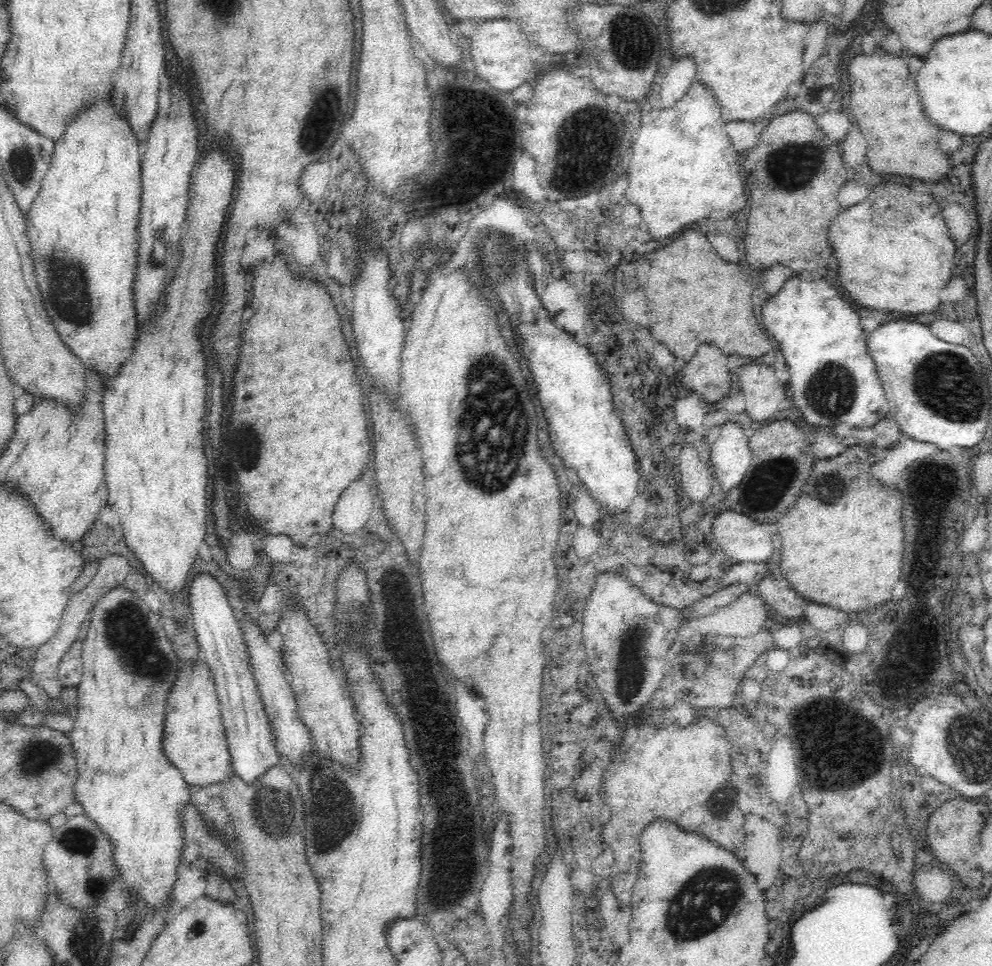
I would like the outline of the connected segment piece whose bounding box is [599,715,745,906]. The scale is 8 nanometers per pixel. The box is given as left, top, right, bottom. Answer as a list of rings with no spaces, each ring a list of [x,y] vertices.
[[[647,715],[641,719],[628,732],[628,738],[620,743],[621,753],[616,754],[618,770],[611,776],[601,776],[602,784],[599,789],[604,790],[604,804],[608,807],[608,818],[603,821],[601,836],[603,845],[612,850],[614,855],[612,876],[608,879],[618,899],[620,906],[628,906],[634,885],[639,875],[641,862],[641,844],[639,843],[642,830],[656,818],[666,818],[670,822],[676,822],[684,830],[703,834],[705,838],[713,840],[721,848],[733,851],[740,859],[745,857],[745,815],[738,808],[733,758],[730,756],[730,744],[724,727],[717,723],[712,716],[695,717],[688,726],[680,726],[670,722],[666,726],[658,726],[655,722],[649,722]]]

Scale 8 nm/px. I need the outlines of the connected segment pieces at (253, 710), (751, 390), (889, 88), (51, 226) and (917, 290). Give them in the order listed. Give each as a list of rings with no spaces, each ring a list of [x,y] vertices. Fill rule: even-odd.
[[[208,573],[198,574],[186,596],[191,612],[190,628],[198,643],[199,659],[210,669],[221,706],[221,719],[230,757],[232,775],[246,785],[258,782],[268,770],[278,766],[281,757],[275,748],[273,733],[257,681],[247,655],[247,645],[239,618],[228,602],[220,584]]]
[[[746,364],[740,368],[740,380],[742,390],[746,392],[746,412],[752,416],[752,420],[768,420],[778,412],[778,406],[774,408],[774,402],[786,398],[786,390],[776,386],[774,388],[774,368],[766,364]]]
[[[876,48],[870,56],[854,56],[847,69],[844,80],[852,94],[852,114],[868,140],[868,164],[872,172],[912,176],[924,182],[938,182],[947,176],[950,162],[938,148],[940,128],[926,118],[916,94],[916,80],[906,62]]]
[[[113,99],[100,101],[92,105],[87,111],[82,111],[73,121],[68,124],[65,133],[57,140],[53,157],[45,177],[42,179],[40,190],[34,199],[26,219],[26,230],[30,243],[33,260],[34,277],[44,301],[45,310],[50,316],[52,325],[64,341],[64,344],[76,355],[87,369],[92,369],[102,383],[109,381],[117,375],[118,371],[129,361],[133,353],[133,346],[137,335],[137,321],[134,313],[134,277],[138,267],[138,226],[139,212],[141,209],[141,194],[143,191],[141,181],[141,161],[143,157],[142,146],[128,126],[126,117],[120,117],[116,113]]]
[[[878,184],[864,202],[850,206],[838,218],[834,218],[828,238],[834,256],[840,260],[840,284],[854,300],[858,300],[860,306],[900,314],[922,314],[940,306],[940,290],[952,276],[950,270],[958,246],[948,236],[942,208],[932,194],[918,194],[904,184]]]

